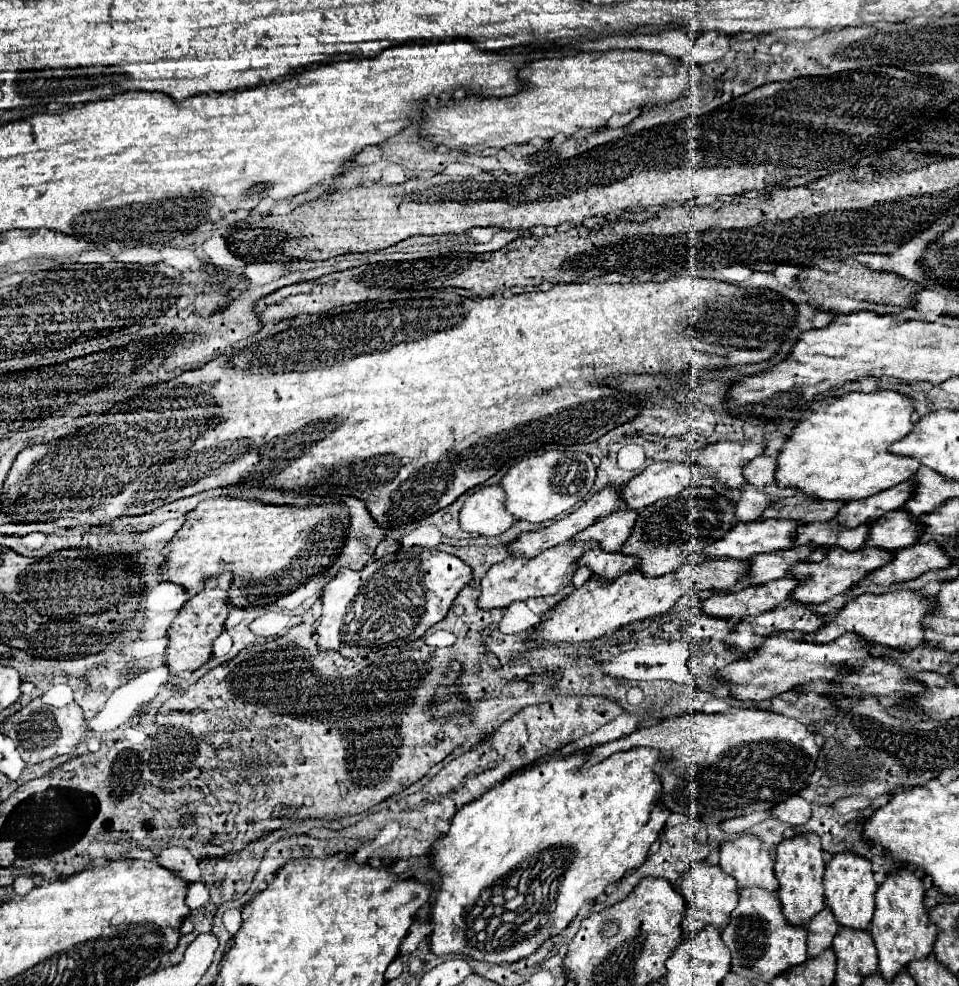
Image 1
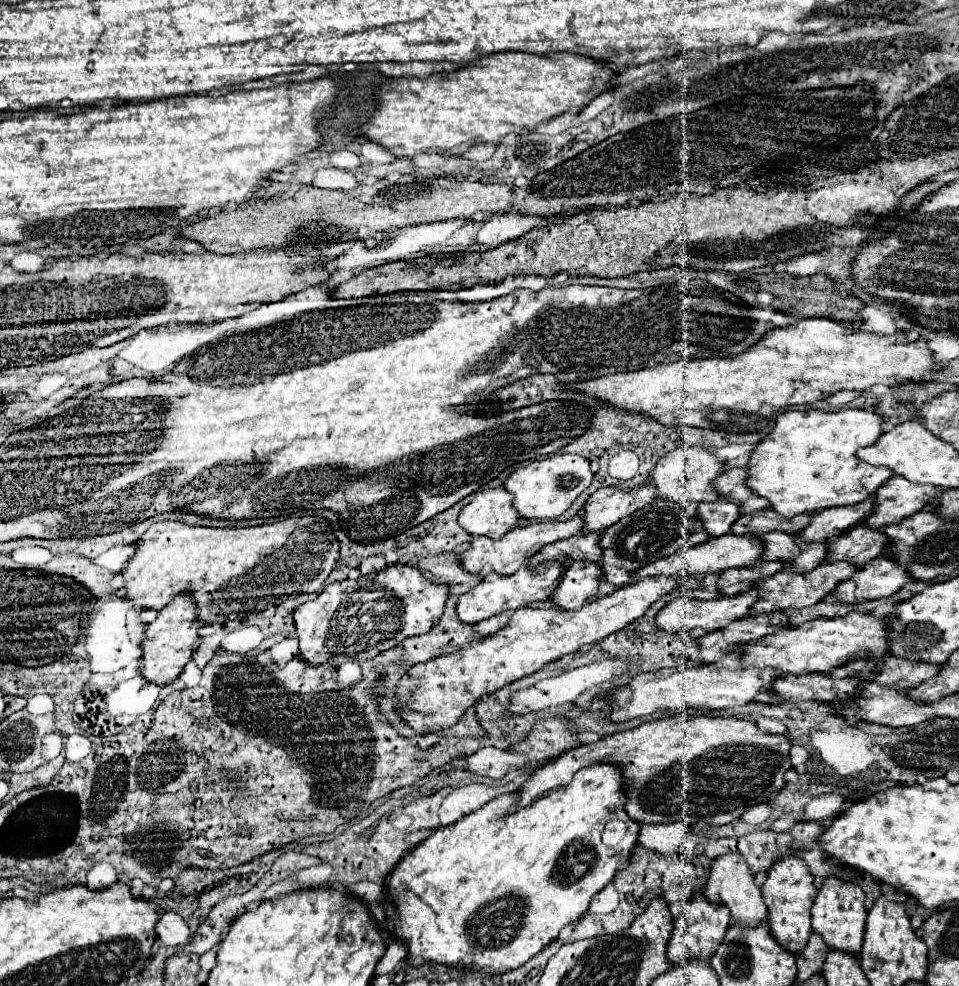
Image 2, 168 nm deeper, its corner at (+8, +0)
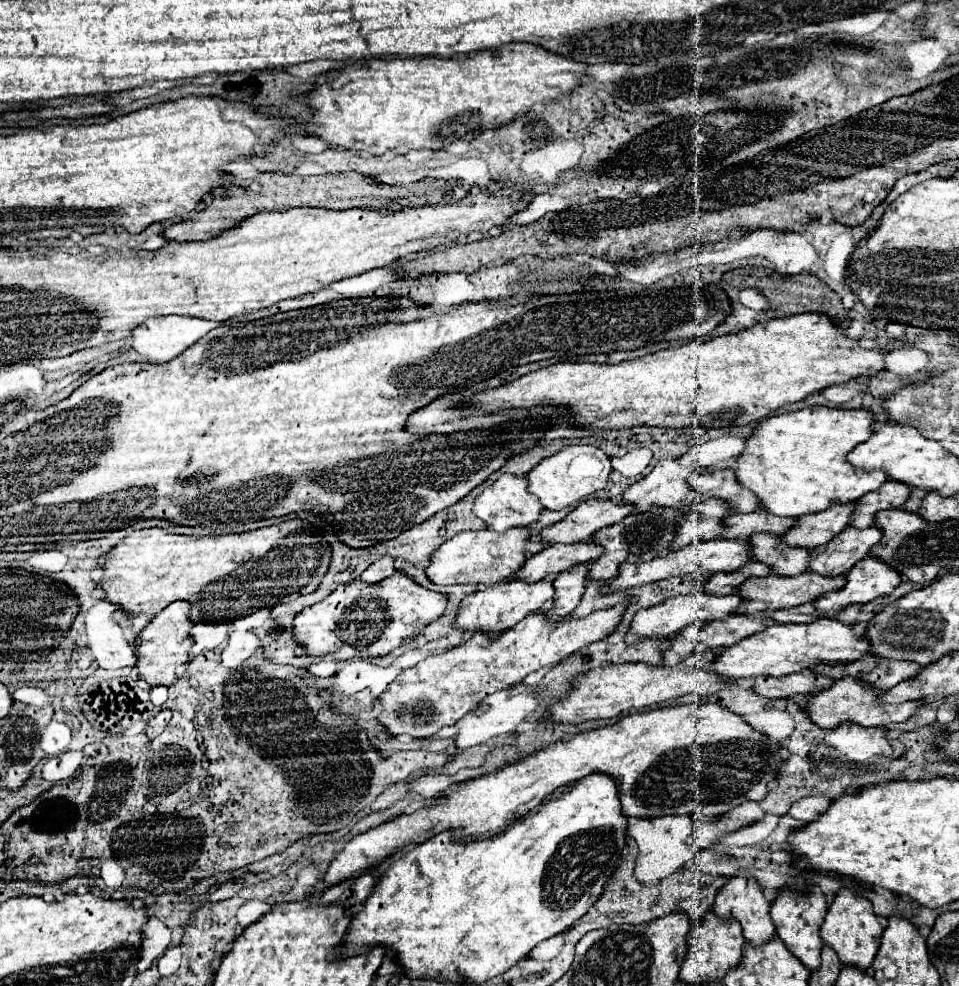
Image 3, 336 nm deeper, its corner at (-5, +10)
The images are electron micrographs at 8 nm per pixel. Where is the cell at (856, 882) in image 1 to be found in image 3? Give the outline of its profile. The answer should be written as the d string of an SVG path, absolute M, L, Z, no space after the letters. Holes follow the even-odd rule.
M844 888L844 890L838 892L832 906L828 908L828 914L826 914L826 920L822 924L820 936L822 936L822 942L838 954L838 958L844 966L868 970L872 966L872 960L874 960L876 952L878 952L882 932L884 930L878 924L876 914L872 912L872 904L866 898L856 896L856 894L852 894L850 890Z

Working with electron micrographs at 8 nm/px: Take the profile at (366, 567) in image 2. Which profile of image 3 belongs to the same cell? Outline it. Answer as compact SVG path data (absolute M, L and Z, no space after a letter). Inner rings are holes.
M384 556L384 558L380 558L378 562L374 562L368 570L364 570L358 580L360 580L360 582L368 582L368 584L378 584L378 582L390 578L394 572L396 572L396 568L394 568L394 558Z

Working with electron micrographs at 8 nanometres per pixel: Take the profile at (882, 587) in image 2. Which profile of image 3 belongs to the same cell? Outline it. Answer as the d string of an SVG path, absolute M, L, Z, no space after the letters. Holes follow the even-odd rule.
M866 556L846 574L844 588L828 592L814 600L812 606L820 616L836 618L836 614L850 604L866 604L878 596L890 594L902 582L900 574L890 566L882 564L878 558Z

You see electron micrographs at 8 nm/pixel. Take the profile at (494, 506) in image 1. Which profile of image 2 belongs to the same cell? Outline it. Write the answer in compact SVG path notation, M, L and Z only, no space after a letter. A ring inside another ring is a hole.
M505 488L479 490L459 512L459 526L473 536L497 540L517 526L519 514L513 510L511 500L513 496Z

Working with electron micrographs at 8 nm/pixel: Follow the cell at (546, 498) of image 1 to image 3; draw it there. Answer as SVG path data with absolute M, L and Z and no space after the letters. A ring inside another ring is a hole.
M568 446L562 452L542 460L536 468L528 474L528 490L538 496L546 510L562 510L574 502L588 498L590 494L606 488L608 476L612 472L610 458L594 446Z

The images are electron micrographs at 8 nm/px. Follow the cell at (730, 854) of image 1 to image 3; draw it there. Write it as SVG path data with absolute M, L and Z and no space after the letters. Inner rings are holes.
M740 872L738 876L730 878L730 882L718 892L716 902L712 906L712 912L716 916L724 918L724 920L730 920L730 918L738 920L740 926L742 926L742 934L744 934L746 942L752 944L752 946L762 946L762 944L770 942L774 932L776 932L772 920L770 920L770 914L768 914L770 912L770 904L766 902L758 882L748 872Z

